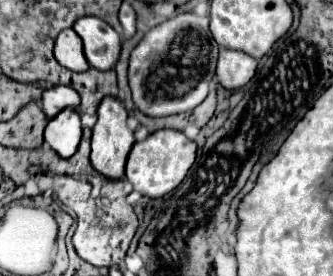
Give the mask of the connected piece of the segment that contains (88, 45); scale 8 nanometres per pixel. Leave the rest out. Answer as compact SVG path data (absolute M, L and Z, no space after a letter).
M80 18L74 30L84 40L84 54L90 66L98 70L112 70L120 56L120 36L118 32L98 18Z

